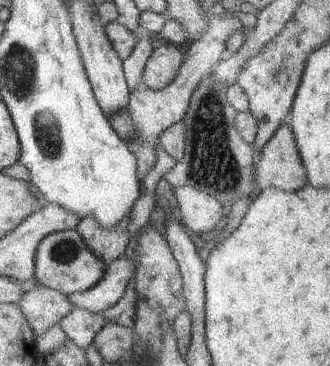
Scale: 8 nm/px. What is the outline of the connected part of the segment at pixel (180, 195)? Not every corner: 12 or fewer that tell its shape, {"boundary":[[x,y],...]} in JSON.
{"boundary":[[173,187],[180,221],[196,234],[224,216],[214,196]]}

